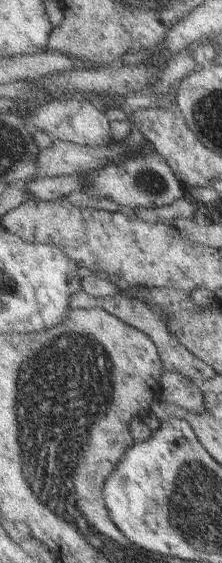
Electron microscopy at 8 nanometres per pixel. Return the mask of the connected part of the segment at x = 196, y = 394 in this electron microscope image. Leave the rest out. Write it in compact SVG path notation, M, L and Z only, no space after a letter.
M165 371L163 391L164 399L169 403L199 413L206 410L206 401L200 385L183 374Z

